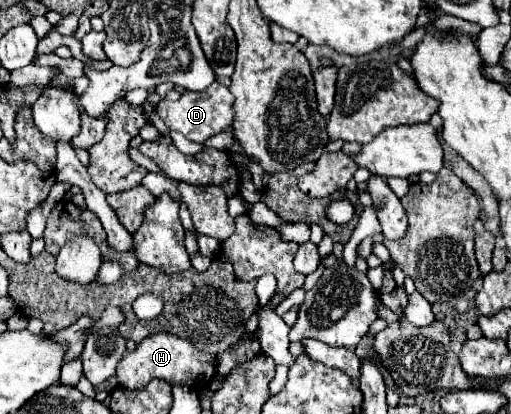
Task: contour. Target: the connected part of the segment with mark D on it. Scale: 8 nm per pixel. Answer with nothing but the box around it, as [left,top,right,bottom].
[158,82,234,144]

